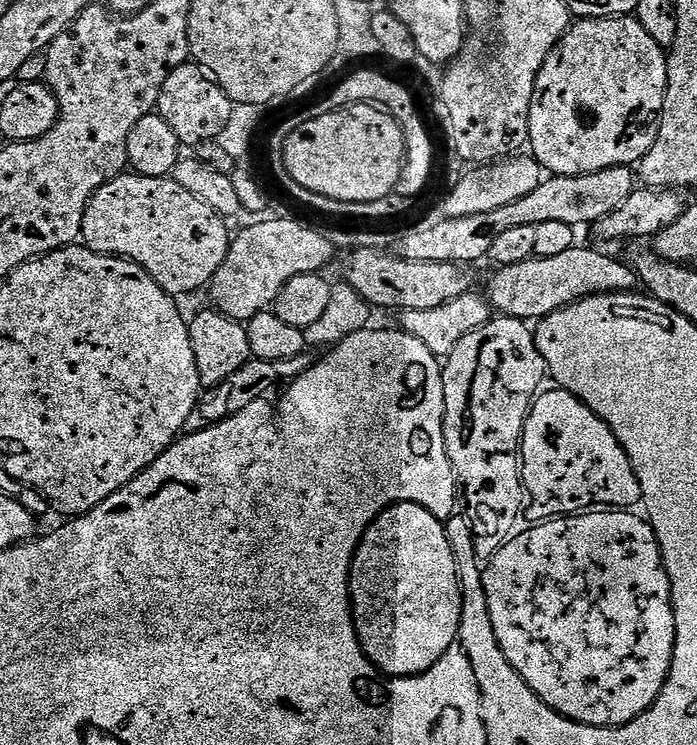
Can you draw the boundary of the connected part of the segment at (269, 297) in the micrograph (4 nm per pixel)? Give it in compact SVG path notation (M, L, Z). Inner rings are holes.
M266 220L252 224L231 237L228 253L212 278L210 291L215 311L232 320L247 322L260 312L271 309L282 294L282 286L290 278L302 274L323 273L332 260L332 244L320 232L315 232L300 220Z

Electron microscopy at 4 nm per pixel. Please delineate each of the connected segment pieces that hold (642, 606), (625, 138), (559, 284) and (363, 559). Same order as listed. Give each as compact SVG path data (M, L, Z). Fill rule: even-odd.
M556 393L551 396L544 396L543 400L536 406L532 420L528 420L528 436L524 436L524 476L528 476L528 488L532 492L540 495L534 502L532 512L540 519L524 530L524 536L520 540L512 540L496 560L492 560L492 568L488 568L488 585L486 590L486 606L490 606L490 622L494 622L494 634L498 638L498 646L502 646L502 654L518 670L518 674L538 694L546 706L553 708L558 714L562 714L568 720L573 720L579 724L589 724L595 728L621 728L624 724L629 724L634 718L638 718L650 707L658 698L662 686L668 677L668 671L672 665L672 655L676 645L676 615L672 609L672 587L668 572L664 569L664 559L660 553L660 548L656 544L656 535L652 527L645 527L638 522L629 524L614 517L619 508L628 508L632 500L636 500L636 495L640 490L634 490L630 486L632 482L620 482L622 486L606 486L604 498L594 498L592 504L582 504L576 510L562 510L560 502L564 498L558 498L564 490L562 486L574 488L574 470L580 470L580 448L584 450L584 438L590 438L590 418L598 418L594 410L587 408L574 394L568 396ZM546 494L551 494L553 499L547 500ZM600 514L607 514L606 520L600 520Z
M635 15L630 16L609 16L606 20L594 20L591 18L580 18L569 27L567 34L556 43L556 49L546 58L546 62L542 66L542 70L536 76L536 85L534 86L534 98L530 106L530 122L528 123L528 144L530 145L531 155L536 157L536 161L544 167L545 173L553 176L581 176L582 174L594 174L598 170L606 170L607 168L626 168L629 166L639 165L644 159L645 154L654 146L654 142L658 138L658 130L660 129L660 114L664 111L664 95L668 89L668 58L665 49L658 46L658 42L654 42L654 38L650 38L650 34L646 34L646 30L642 30L640 23L636 21Z
M583 246L566 250L554 258L536 256L514 266L497 267L495 271L488 280L488 303L500 316L512 316L525 322L539 322L544 317L591 296L636 292L638 288L634 270L623 259L615 260L596 248Z
M402 502L401 504L391 504L384 509L376 521L369 526L366 534L360 540L360 545L356 547L356 552L352 555L352 569L348 579L348 594L352 598L352 617L355 622L356 636L359 639L363 652L381 675L389 678L420 676L426 670L434 666L446 651L455 647L460 635L460 624L462 616L462 590L460 589L460 574L456 570L456 559L454 550L450 546L450 538L444 529L445 521L440 520L430 510L418 506L414 502Z

